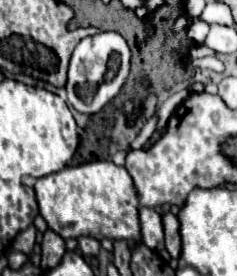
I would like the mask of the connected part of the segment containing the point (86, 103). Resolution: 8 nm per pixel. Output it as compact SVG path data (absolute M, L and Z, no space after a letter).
M98 32L94 36L86 36L74 48L70 70L68 70L68 102L84 114L100 112L124 86L130 70L130 50L126 40L118 32Z

